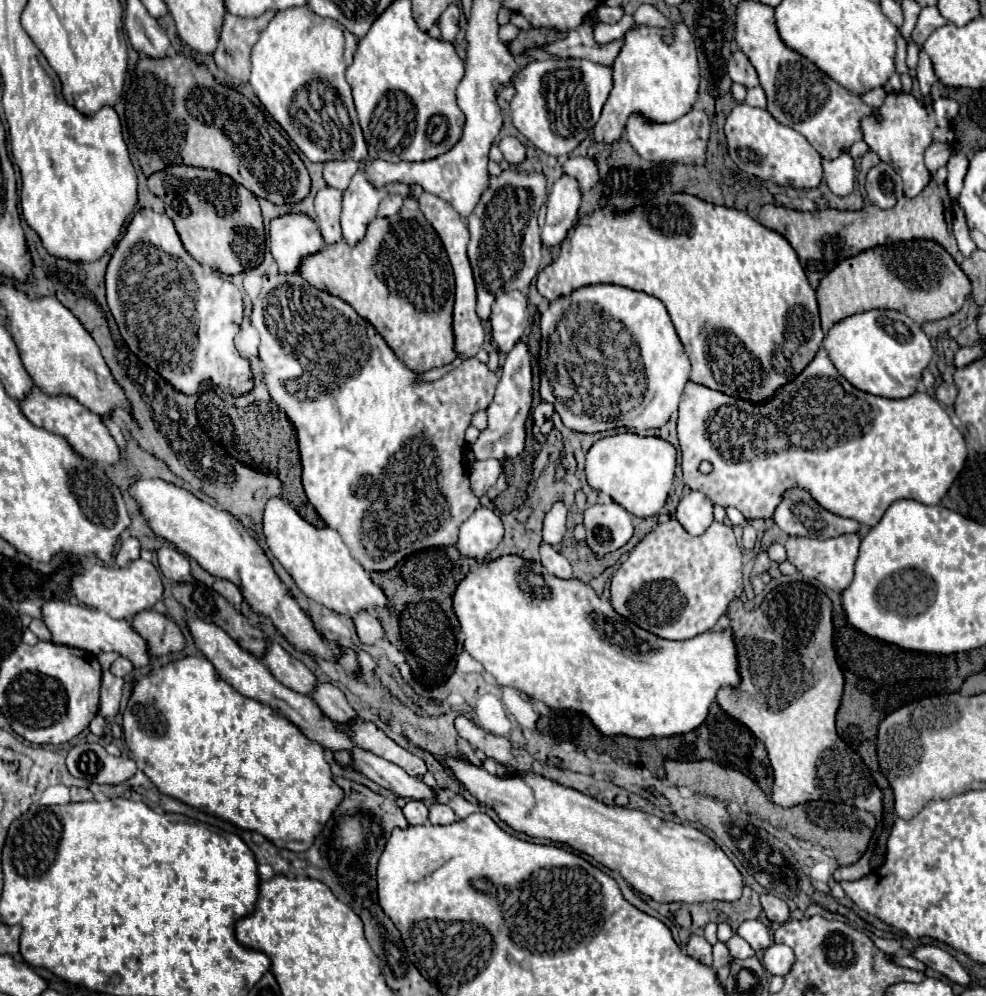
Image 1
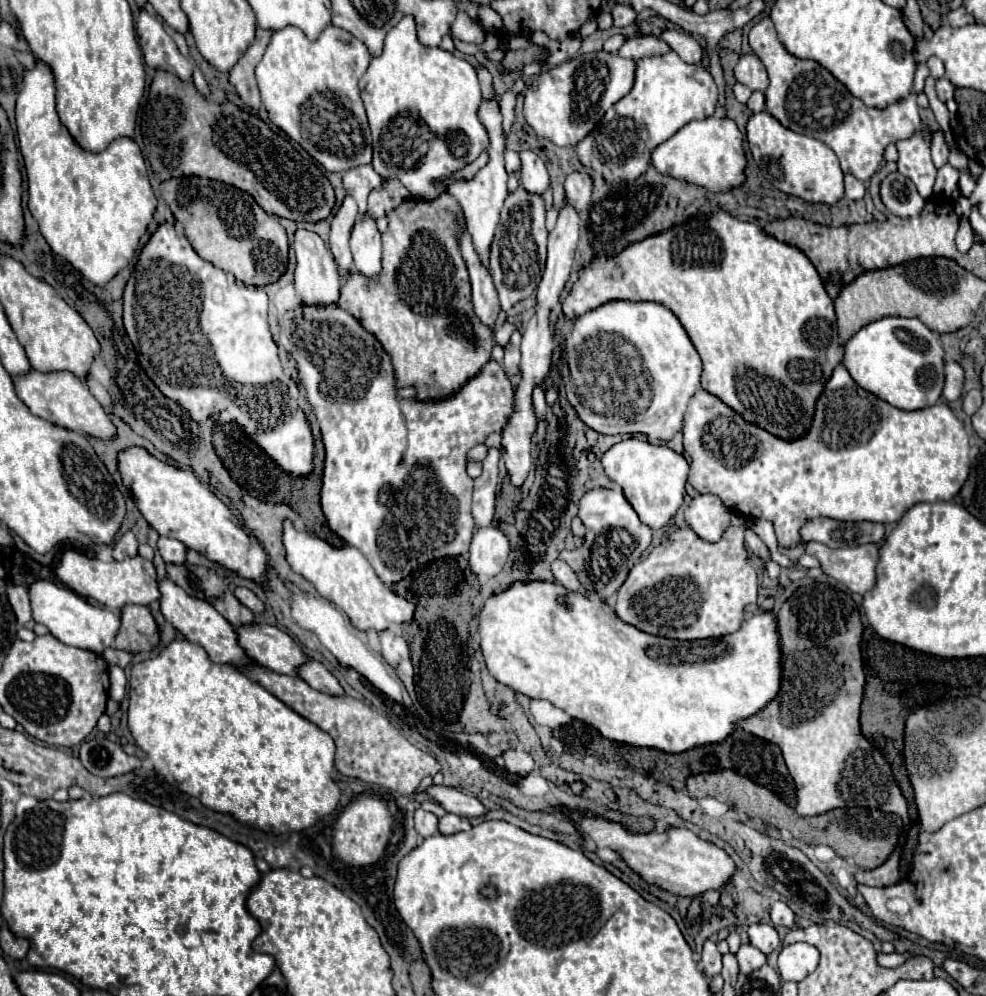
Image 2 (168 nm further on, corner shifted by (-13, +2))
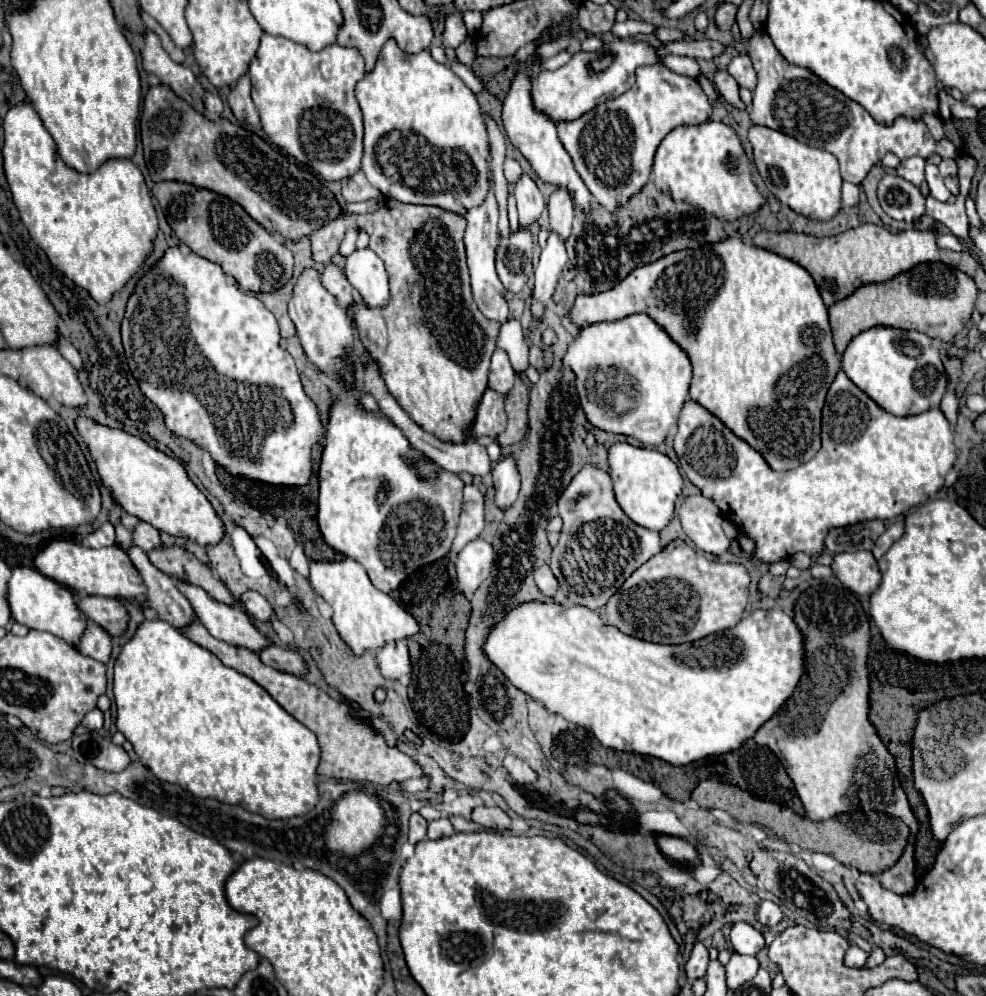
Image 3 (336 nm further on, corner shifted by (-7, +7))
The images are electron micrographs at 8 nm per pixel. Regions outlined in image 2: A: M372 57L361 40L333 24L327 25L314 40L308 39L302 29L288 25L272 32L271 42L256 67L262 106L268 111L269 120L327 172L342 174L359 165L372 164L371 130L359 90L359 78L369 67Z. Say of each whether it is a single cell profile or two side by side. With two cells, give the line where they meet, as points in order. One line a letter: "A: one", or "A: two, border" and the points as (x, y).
A: one

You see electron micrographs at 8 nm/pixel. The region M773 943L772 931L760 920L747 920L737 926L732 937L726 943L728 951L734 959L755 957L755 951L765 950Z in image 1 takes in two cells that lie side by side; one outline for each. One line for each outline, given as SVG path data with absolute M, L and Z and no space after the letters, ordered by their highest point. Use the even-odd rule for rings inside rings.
M747 920L737 926L737 935L740 935L753 951L765 950L773 943L772 931L760 920Z
M734 931L730 940L726 943L728 951L734 959L749 959L749 957L755 957L755 951L752 950L749 943L747 943L740 935L737 935L737 932Z

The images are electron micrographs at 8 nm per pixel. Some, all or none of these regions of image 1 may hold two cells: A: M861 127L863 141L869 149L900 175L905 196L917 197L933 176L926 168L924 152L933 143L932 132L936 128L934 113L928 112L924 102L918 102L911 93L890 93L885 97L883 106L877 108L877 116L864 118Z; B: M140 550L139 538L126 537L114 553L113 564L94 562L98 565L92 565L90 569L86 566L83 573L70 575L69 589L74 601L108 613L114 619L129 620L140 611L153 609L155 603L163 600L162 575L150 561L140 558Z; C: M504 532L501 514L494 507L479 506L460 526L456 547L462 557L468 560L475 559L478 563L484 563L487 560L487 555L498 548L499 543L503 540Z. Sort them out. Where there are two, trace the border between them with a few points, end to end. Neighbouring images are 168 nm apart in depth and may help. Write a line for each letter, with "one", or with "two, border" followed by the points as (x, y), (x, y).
A: one
B: two, border (139, 558), (135, 558), (123, 567), (113, 564)
C: one

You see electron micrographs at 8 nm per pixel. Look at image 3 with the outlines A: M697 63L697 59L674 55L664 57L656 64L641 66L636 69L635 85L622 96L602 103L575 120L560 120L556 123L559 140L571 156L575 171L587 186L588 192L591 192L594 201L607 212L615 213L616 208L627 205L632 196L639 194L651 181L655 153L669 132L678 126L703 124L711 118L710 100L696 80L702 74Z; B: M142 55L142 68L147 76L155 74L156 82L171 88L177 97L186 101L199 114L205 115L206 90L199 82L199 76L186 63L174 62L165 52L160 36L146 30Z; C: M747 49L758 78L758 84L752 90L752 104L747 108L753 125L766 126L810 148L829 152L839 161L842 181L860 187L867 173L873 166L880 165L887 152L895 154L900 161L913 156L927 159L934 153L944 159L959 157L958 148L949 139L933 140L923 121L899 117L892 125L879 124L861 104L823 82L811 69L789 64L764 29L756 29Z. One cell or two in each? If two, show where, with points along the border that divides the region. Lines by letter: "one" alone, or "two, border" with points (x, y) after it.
A: two, border (661, 62), (673, 71), (695, 79)
B: one
C: one

